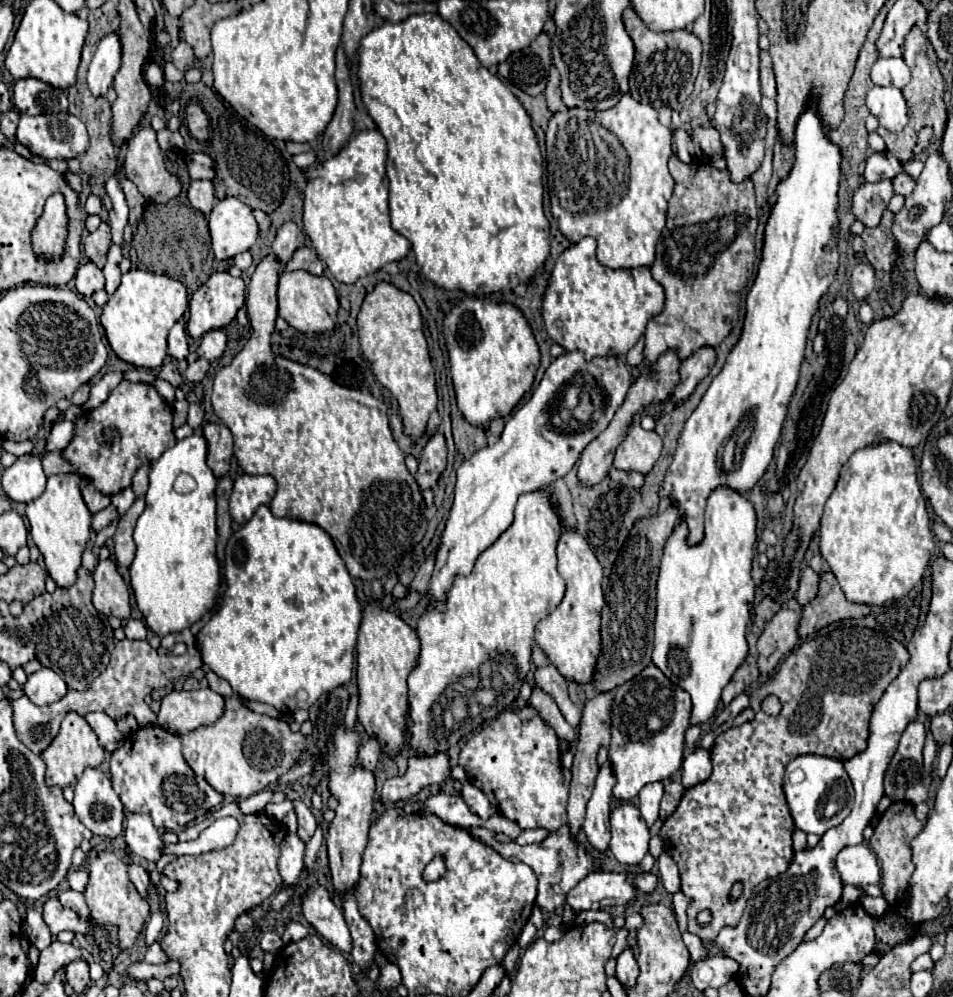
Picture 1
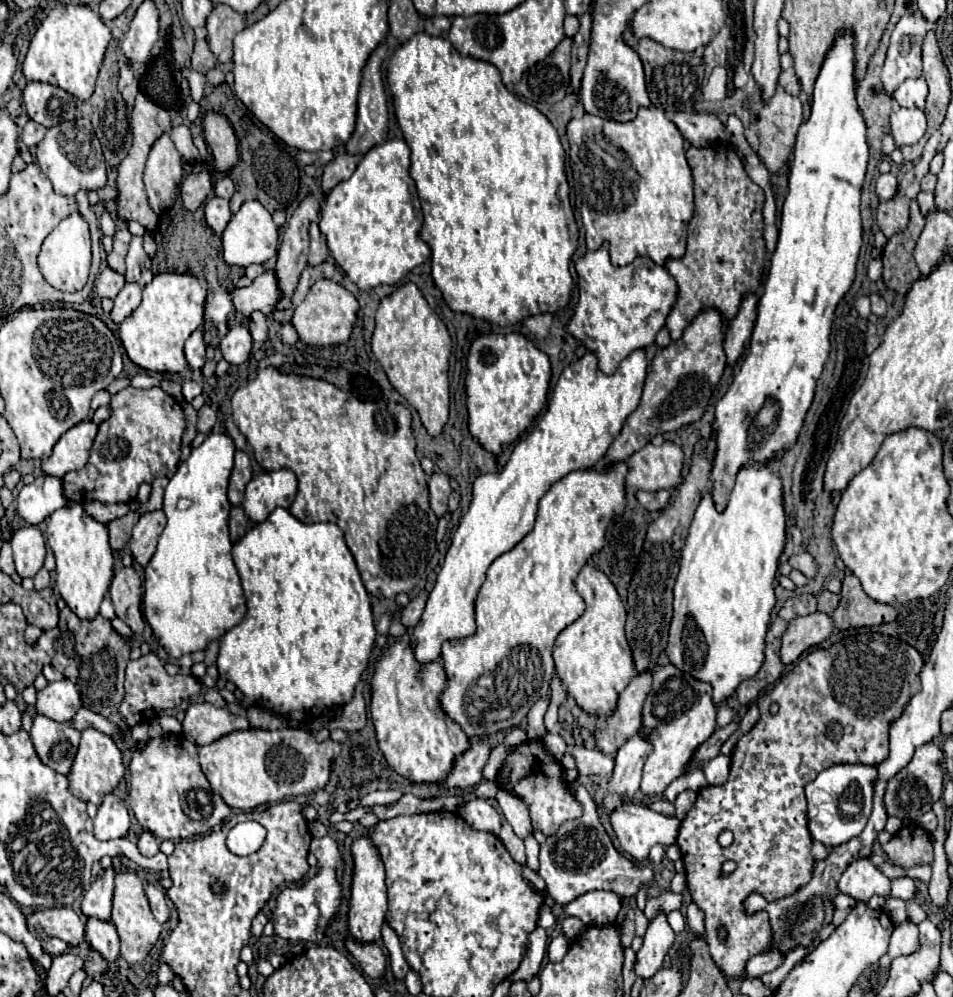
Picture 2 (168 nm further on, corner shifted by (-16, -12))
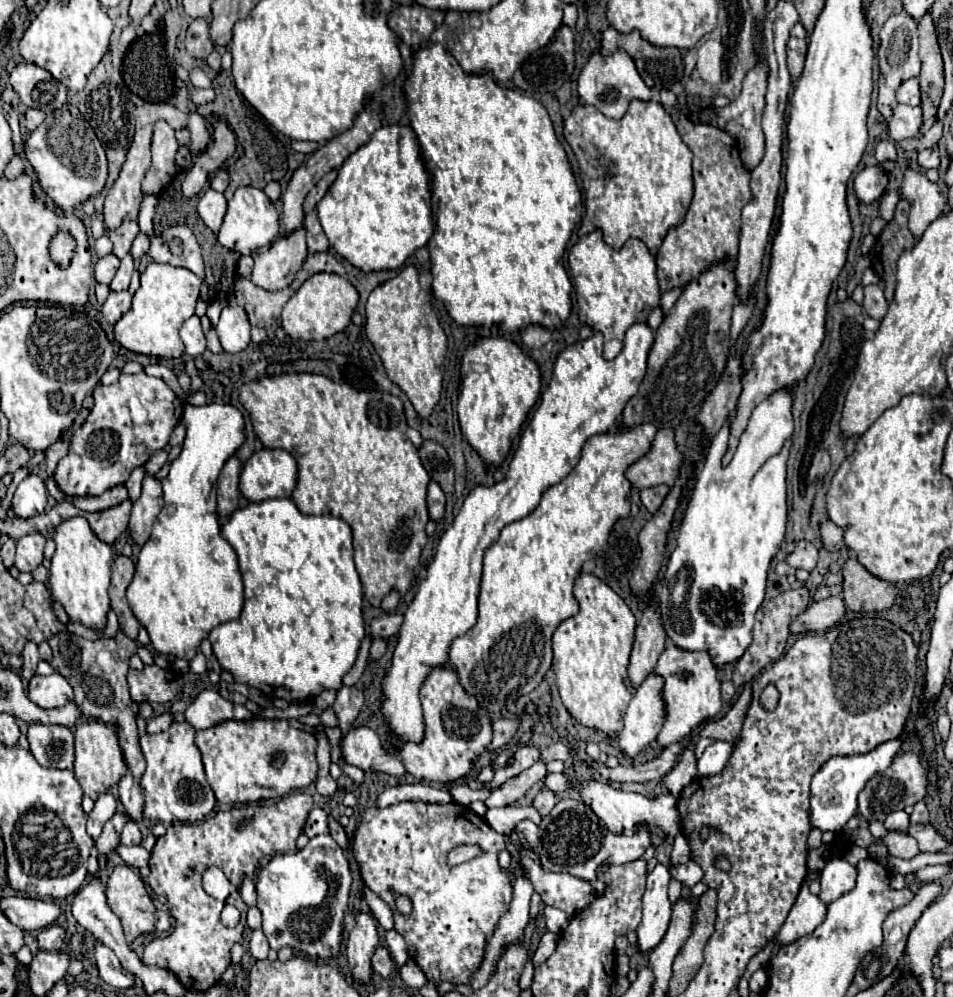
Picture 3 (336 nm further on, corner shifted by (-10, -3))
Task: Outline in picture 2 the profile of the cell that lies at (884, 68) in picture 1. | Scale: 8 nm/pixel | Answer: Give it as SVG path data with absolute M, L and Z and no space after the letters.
M912 78L912 80L906 80L894 94L896 102L902 106L902 108L924 108L924 100L926 100L926 94L928 94L928 86L926 86L926 80L924 78Z

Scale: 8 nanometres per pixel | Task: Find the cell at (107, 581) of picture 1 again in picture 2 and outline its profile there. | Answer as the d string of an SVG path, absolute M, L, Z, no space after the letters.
M122 568L114 574L110 584L110 596L116 616L124 620L134 634L142 634L146 622L142 618L142 580L134 568Z

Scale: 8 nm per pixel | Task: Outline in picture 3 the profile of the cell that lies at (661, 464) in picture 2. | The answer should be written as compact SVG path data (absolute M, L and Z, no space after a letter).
M660 429L650 445L650 451L626 469L626 479L636 489L646 489L654 485L674 485L678 467L682 463L682 453L676 447L674 431Z

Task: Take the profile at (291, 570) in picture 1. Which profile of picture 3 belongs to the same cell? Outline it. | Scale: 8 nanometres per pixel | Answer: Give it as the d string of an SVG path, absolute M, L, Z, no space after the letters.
M266 499L260 503L248 503L244 509L234 511L230 515L230 519L222 525L222 537L234 547L234 551L238 555L238 565L240 565L240 573L244 579L244 597L246 599L244 599L242 615L236 621L218 625L208 637L220 667L230 671L234 675L236 683L244 683L244 685L256 687L260 691L264 691L266 687L286 691L286 697L290 703L292 701L312 701L326 689L334 689L334 691L340 689L342 677L354 665L358 649L360 649L360 641L366 635L364 619L362 619L362 583L358 579L354 559L352 559L352 529L348 527L348 523L342 521L340 517L332 517L332 515L302 515L296 509L292 499Z

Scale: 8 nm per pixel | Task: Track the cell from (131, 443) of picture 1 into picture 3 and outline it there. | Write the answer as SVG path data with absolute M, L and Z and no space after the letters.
M146 373L120 375L118 383L108 385L108 387L96 385L94 409L90 411L86 423L72 433L70 451L64 459L60 459L60 463L54 471L54 479L56 479L58 487L66 495L74 497L74 495L102 495L104 491L108 491L112 487L124 485L136 467L144 465L156 451L160 451L168 443L172 429L176 427L176 423L182 417L182 409L184 409L184 405L176 397L176 393L162 379L148 377Z

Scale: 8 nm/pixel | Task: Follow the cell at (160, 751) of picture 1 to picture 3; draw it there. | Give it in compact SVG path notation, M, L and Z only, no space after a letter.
M184 721L172 723L168 731L140 737L140 749L146 761L146 771L140 779L140 787L144 791L142 815L152 825L162 823L168 827L176 821L196 823L216 807L216 797L206 781L200 751L194 745L194 733L196 729Z

